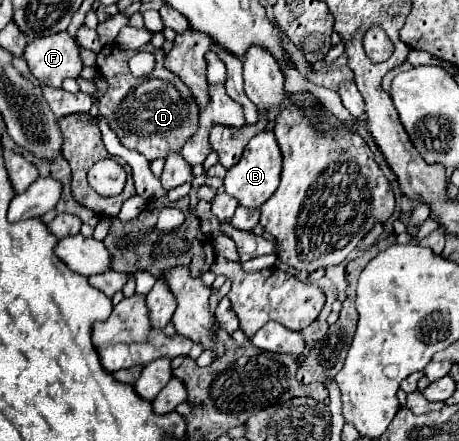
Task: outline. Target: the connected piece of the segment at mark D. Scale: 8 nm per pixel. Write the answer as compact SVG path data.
M151 43L143 49L157 55L155 73L143 79L135 79L127 65L135 51L123 51L114 45L99 51L97 67L109 81L109 89L99 101L99 113L109 117L113 131L119 135L125 147L135 149L153 161L157 157L165 157L167 151L181 151L183 145L199 131L199 107L189 87L177 75L165 69L163 49L153 49Z

